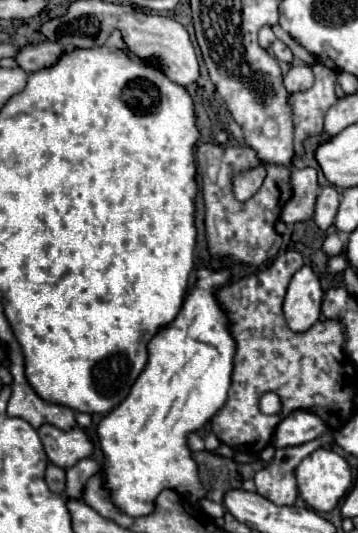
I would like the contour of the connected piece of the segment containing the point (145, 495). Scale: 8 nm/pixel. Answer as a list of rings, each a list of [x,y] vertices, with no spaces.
[[[199,262],[195,268],[195,284],[189,288],[183,306],[175,320],[165,324],[147,344],[149,360],[145,370],[139,374],[131,386],[127,398],[113,408],[97,426],[99,448],[103,452],[103,486],[109,490],[111,502],[127,516],[149,516],[155,512],[155,500],[163,490],[175,490],[179,494],[189,494],[189,502],[199,506],[201,498],[207,498],[197,472],[197,464],[187,446],[189,434],[201,430],[225,404],[231,386],[235,340],[229,330],[229,318],[221,304],[217,302],[217,290],[231,282],[231,270],[213,270]]]

